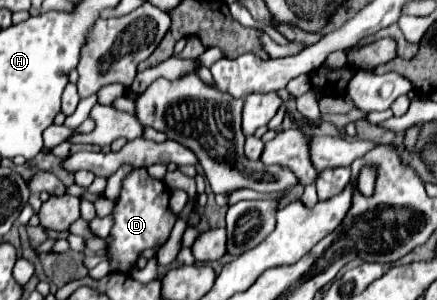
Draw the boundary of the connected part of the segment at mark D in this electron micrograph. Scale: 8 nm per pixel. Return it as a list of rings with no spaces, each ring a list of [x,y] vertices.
[[[133,168],[121,184],[119,198],[113,206],[113,228],[109,232],[111,242],[107,248],[109,264],[113,272],[125,272],[135,266],[139,254],[145,248],[157,250],[161,244],[167,242],[179,214],[173,214],[169,208],[169,188],[163,184],[163,180],[155,180],[147,174],[145,168]]]

